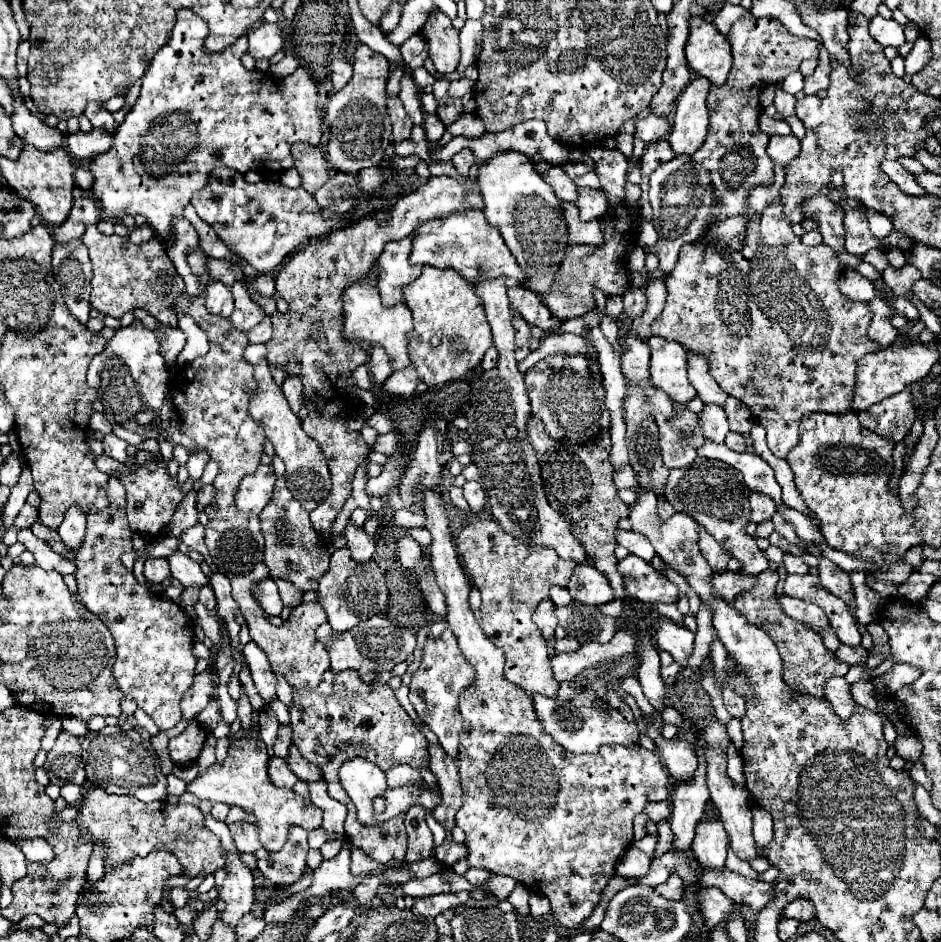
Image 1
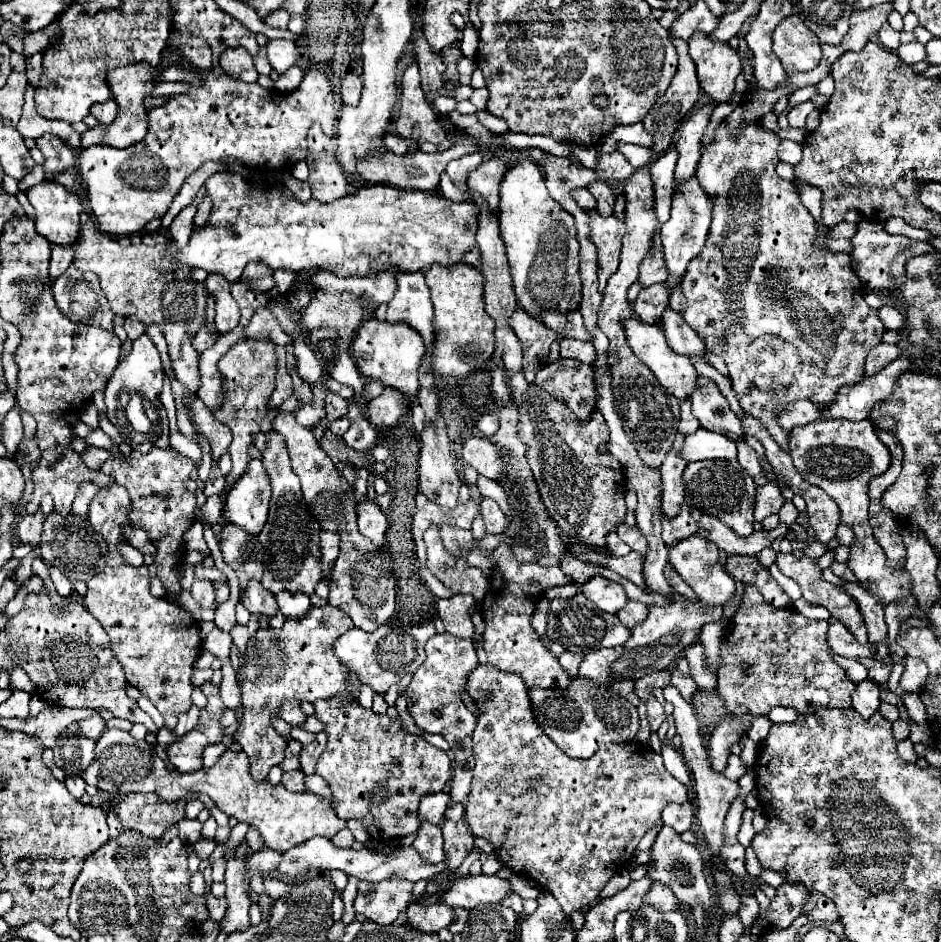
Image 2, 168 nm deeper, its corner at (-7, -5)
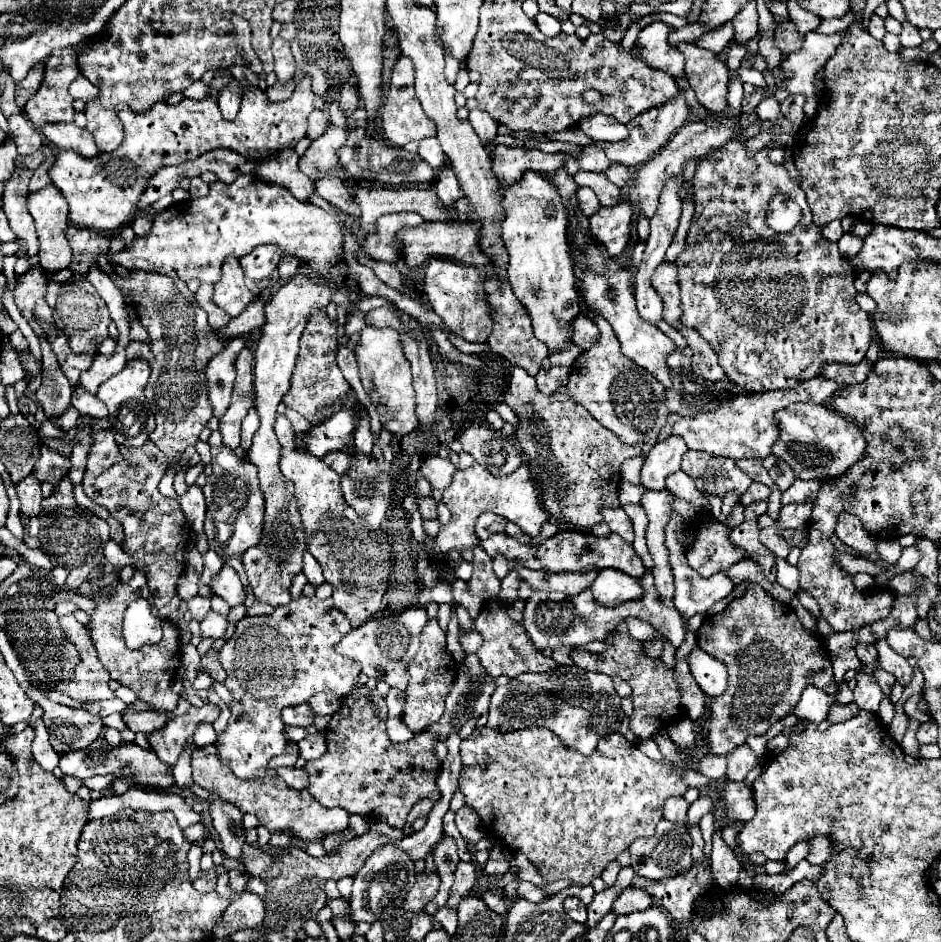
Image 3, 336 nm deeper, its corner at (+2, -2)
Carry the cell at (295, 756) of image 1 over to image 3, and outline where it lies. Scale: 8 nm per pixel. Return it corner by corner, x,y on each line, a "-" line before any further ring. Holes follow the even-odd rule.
324,732
308,734
302,742
298,742
298,748
300,748
300,756
302,756
304,760
320,758
320,756
326,752
326,738
324,738

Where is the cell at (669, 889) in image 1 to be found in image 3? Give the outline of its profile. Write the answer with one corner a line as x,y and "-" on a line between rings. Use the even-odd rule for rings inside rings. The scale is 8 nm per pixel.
638,888
624,890
612,904
612,912
616,914
630,914
634,910
646,910
652,904
652,896

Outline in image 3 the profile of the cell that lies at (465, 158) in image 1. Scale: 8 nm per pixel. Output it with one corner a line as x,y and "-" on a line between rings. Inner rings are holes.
448,166
440,170
440,176
438,176
438,182
436,182
434,190
436,190
442,206
454,206
454,202
464,196
452,168
448,168

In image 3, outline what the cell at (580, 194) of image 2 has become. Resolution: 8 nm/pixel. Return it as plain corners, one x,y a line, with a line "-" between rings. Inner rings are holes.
580,188
578,190
578,206
582,210
582,214
586,214
590,218
590,214
596,214
596,210
600,210
600,202
598,202
598,196
594,194
594,190
590,188

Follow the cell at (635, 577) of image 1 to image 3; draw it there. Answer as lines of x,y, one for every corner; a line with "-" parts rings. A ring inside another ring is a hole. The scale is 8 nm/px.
562,530
556,536
544,540
542,544
536,544
536,546
524,546
524,544
520,544
518,540
514,540
508,534
492,534
488,540
480,542
480,546
488,556
494,558
496,552
498,552
508,560
510,570
508,570
506,578
502,580
502,590
498,594
498,600
506,602
506,604
514,604
516,600
522,600
518,596
518,588
520,588
522,578
520,578
516,566
524,566
524,568
530,568
530,570
546,570
550,574
558,574
558,572
560,574
566,574
566,572
590,572
590,570
602,570
602,568
616,568
616,570
626,572
628,576
634,576
634,578
642,578
642,574
644,574
642,560
634,552
632,544
618,538
616,534
610,534
608,538
598,538
598,536
588,534
588,532

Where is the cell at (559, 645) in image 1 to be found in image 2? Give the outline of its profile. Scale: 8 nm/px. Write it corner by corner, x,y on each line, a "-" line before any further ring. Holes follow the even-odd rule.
565,651
565,653
559,657
559,663
561,663
561,667
567,671
569,677
575,677
575,675
577,675
581,661
583,661
583,655
571,653
571,651

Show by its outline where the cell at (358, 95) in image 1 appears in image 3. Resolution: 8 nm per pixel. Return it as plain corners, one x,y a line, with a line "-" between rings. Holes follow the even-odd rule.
328,126
328,130
312,142
312,146
304,152
298,162
300,172
304,172
310,180
318,180
318,174
328,172
338,166
338,150
346,142
346,128

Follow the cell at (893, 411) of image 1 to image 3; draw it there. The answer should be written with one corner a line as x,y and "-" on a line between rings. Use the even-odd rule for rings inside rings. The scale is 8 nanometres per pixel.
796,478
792,482
792,486
782,494
782,506
790,504
790,502
814,502
816,500
816,494
820,490
820,484
818,480
800,480

